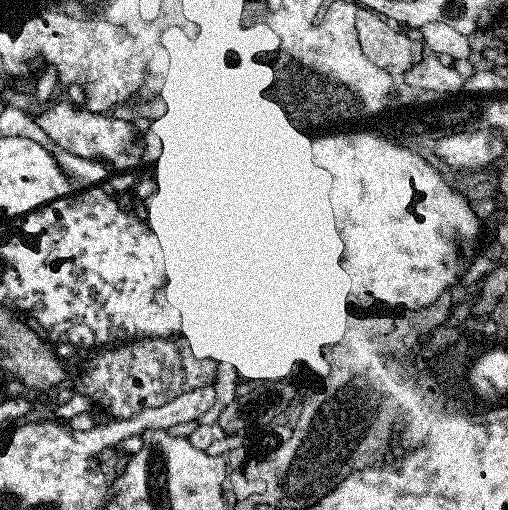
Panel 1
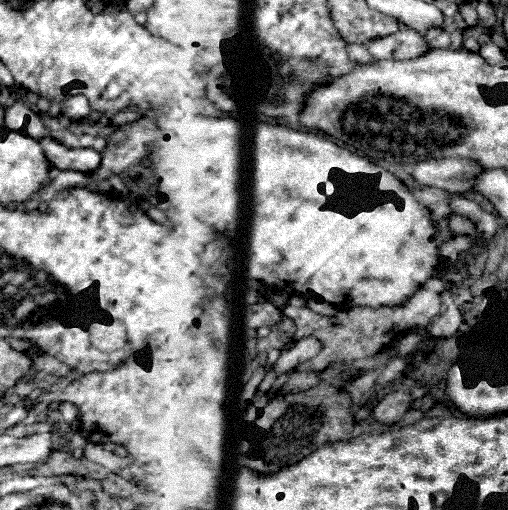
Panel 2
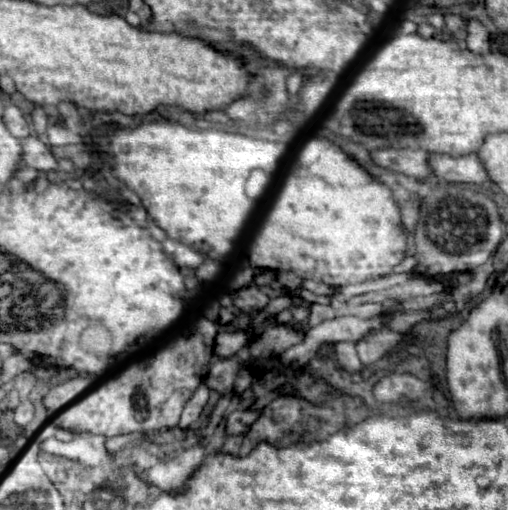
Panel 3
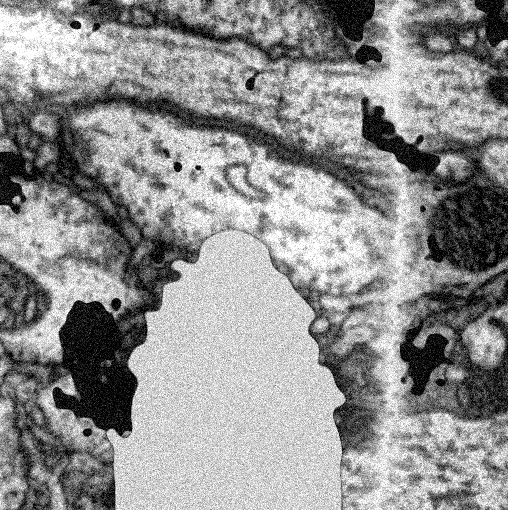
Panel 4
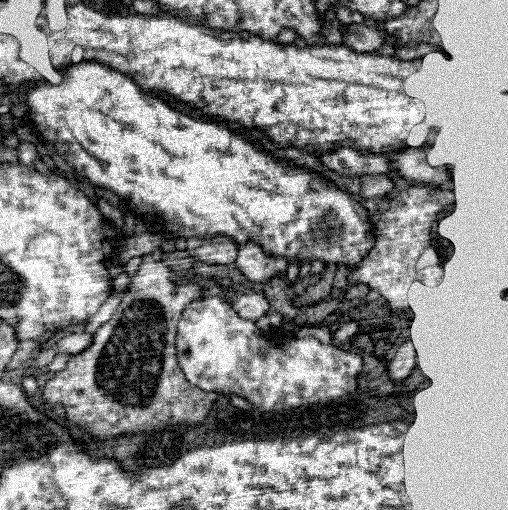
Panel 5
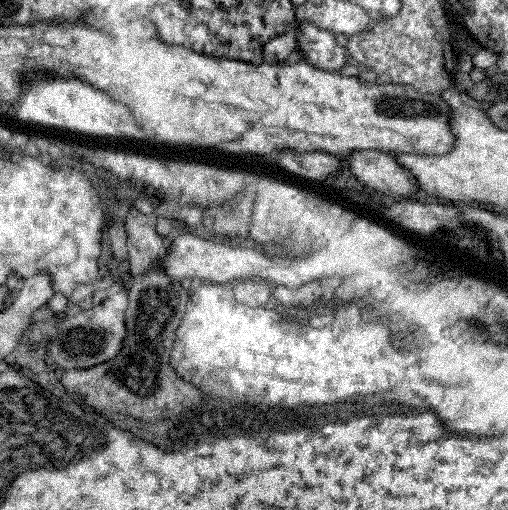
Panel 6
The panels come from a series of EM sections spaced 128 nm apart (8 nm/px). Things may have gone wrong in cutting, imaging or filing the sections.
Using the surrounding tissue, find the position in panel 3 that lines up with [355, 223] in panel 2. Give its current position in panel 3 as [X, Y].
[350, 215]

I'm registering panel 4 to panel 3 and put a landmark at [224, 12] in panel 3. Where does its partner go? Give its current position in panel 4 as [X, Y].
[213, 12]

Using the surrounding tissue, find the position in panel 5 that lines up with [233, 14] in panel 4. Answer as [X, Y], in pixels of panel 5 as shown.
[234, 5]

